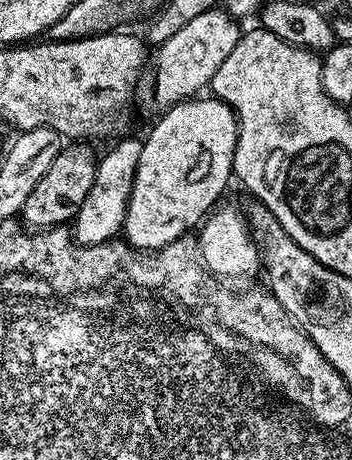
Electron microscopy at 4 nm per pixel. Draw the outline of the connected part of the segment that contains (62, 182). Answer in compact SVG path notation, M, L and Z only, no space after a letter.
M82 145L63 146L56 161L48 165L48 173L44 173L44 177L36 181L36 189L28 193L28 201L24 201L20 212L21 222L27 228L49 229L69 224L78 211L78 206L84 201L84 197L88 197L88 189L92 189L92 181L96 177L98 165L96 155L93 155L88 148L78 146Z

